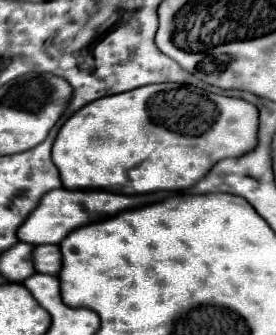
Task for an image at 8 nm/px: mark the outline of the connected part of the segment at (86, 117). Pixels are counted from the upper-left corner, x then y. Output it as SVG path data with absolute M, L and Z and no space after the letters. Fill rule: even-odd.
M145 85L127 93L109 95L103 99L97 99L85 107L81 107L73 117L65 121L65 125L59 129L59 135L53 143L53 163L61 173L61 181L65 189L103 189L113 191L121 195L141 195L141 193L155 193L155 191L171 191L181 193L185 189L195 187L211 167L229 157L245 155L247 151L253 151L257 143L257 131L259 131L259 111L255 105L235 99L235 97L223 97L207 93L201 99L209 99L217 107L217 121L213 127L199 135L181 135L173 133L161 125L155 125L147 119L147 101L149 97L155 97L161 91L171 91L171 87L165 89L165 85Z

